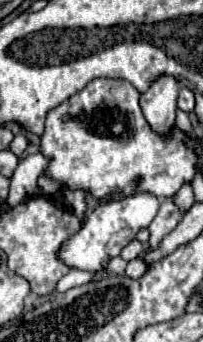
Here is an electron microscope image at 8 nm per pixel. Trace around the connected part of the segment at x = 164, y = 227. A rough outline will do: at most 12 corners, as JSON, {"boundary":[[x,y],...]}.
{"boundary":[[170,198],[160,204],[148,226],[150,248],[156,248],[184,216]]}

